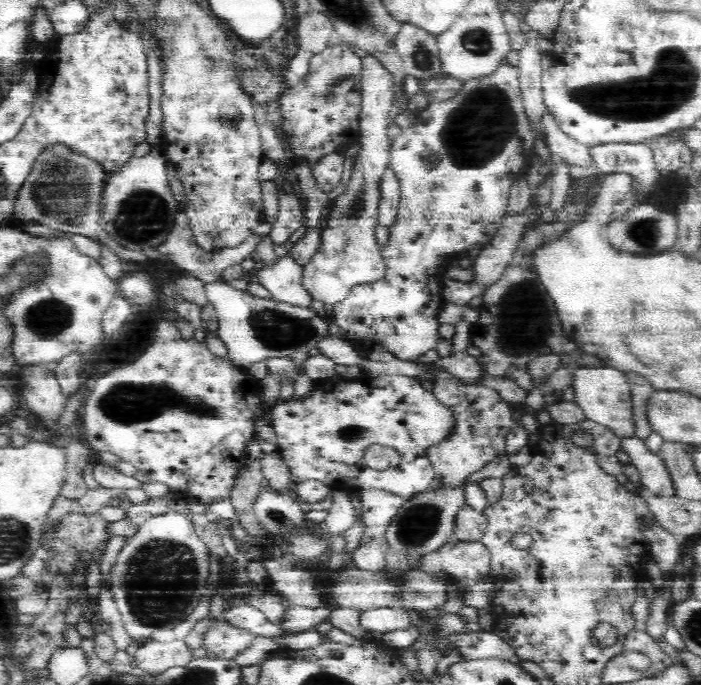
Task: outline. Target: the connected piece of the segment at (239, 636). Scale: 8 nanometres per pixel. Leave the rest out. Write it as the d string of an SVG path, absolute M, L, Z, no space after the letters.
M223 618L216 619L208 627L203 633L200 650L204 650L206 655L214 654L226 660L234 660L238 654L252 648L256 638L260 636Z

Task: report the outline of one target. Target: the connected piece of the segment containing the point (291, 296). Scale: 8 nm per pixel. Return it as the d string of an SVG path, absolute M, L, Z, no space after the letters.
M288 253L265 264L259 270L252 269L250 278L256 278L276 300L308 307L311 298L302 289L303 266Z

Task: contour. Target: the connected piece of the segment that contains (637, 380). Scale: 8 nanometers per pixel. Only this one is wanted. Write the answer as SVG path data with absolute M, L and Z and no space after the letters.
M624 372L630 384L633 421L635 422L635 436L643 441L650 435L652 427L647 417L647 402L654 394L652 384L642 378L638 372Z

